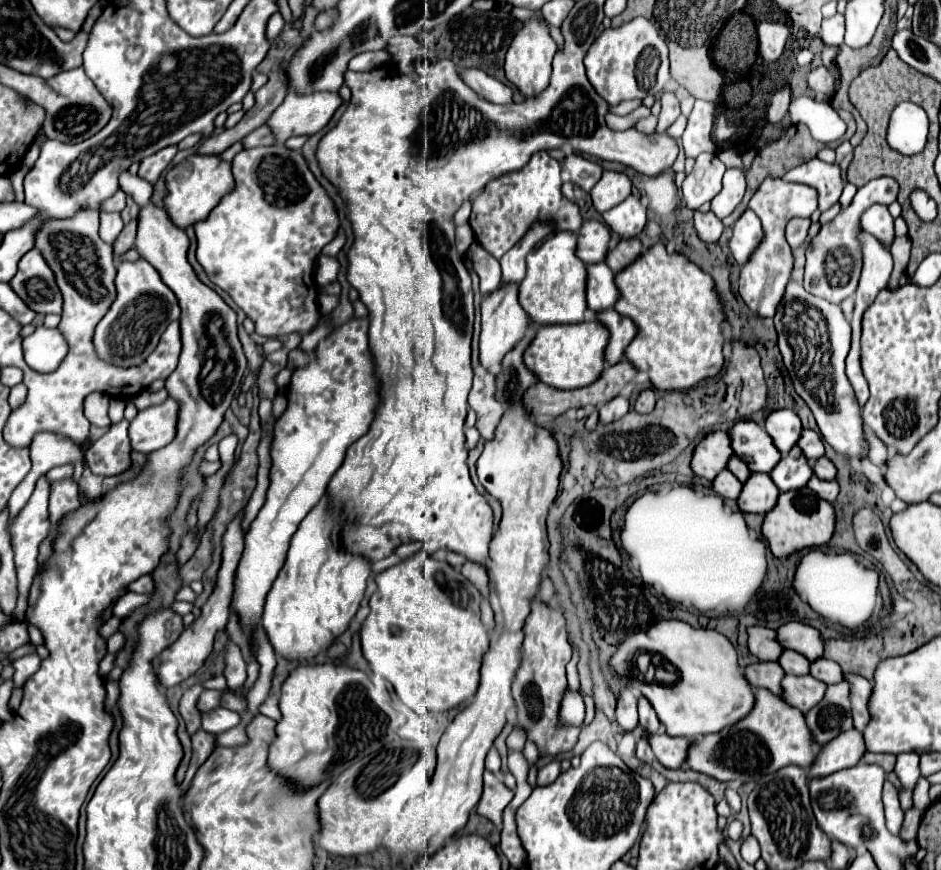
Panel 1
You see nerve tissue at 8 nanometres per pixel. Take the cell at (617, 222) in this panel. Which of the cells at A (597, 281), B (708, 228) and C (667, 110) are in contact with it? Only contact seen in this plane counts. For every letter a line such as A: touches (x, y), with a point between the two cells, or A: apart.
A: apart
B: apart
C: apart

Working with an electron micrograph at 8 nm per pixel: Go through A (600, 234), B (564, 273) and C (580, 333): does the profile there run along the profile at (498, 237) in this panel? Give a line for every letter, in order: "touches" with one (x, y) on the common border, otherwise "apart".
A: touches (580, 225)
B: touches (565, 230)
C: apart

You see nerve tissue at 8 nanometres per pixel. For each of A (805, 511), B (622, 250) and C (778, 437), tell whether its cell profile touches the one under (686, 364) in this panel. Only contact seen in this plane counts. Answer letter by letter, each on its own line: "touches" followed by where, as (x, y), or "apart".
A: apart
B: touches (630, 263)
C: apart

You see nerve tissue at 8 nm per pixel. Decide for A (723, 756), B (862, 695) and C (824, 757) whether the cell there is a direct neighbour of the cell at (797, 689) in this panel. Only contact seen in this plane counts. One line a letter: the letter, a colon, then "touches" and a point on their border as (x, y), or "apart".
A: touches (790, 705)
B: apart
C: apart

